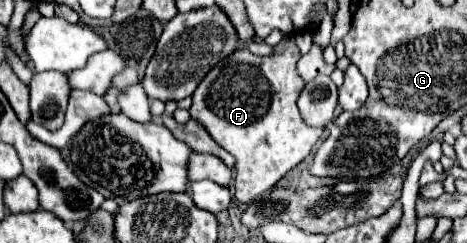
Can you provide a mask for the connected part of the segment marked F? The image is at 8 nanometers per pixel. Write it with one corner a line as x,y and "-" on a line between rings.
285,36
273,48
271,56
261,58
247,50
235,50
213,66
193,92
191,118
199,122
221,148
237,158
235,198
241,204
271,190
289,170
305,160
323,134
323,128
309,128
301,122
295,104
301,86
305,86
295,68
299,56
291,36

